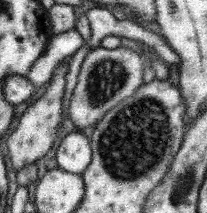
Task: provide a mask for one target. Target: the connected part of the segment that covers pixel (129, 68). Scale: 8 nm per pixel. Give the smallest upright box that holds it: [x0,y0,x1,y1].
[67,46,143,129]

